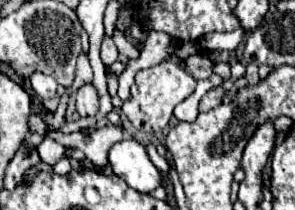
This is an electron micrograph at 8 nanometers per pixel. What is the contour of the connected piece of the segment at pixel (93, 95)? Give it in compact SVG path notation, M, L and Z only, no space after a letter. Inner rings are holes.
M86 83L82 85L78 91L76 91L76 109L78 113L84 117L84 115L94 115L100 107L100 97L98 97L98 91L92 83Z

